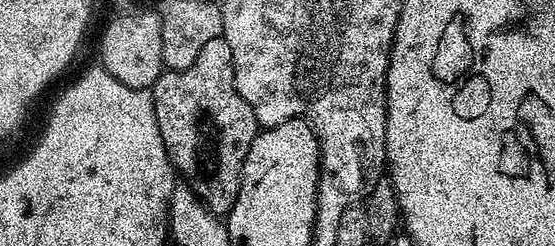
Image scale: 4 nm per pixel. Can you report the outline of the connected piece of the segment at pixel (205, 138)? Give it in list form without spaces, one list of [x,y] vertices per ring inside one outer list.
[[[223,35],[213,38],[213,42],[207,43],[201,54],[197,54],[193,66],[180,72],[164,71],[153,85],[153,95],[157,124],[165,142],[165,150],[171,159],[171,167],[180,177],[186,178],[185,183],[194,190],[209,212],[220,218],[226,217],[233,202],[237,202],[245,154],[249,154],[249,146],[253,146],[261,131],[249,102],[245,102],[245,98],[237,94],[233,50],[229,50],[227,39]]]

